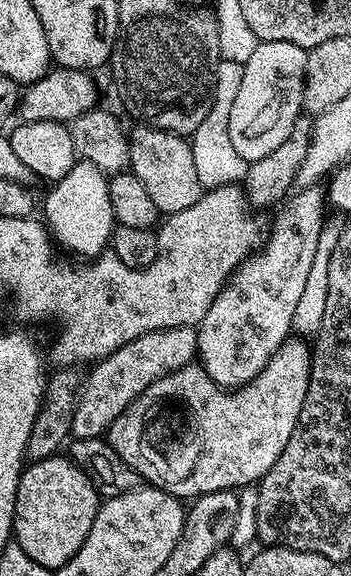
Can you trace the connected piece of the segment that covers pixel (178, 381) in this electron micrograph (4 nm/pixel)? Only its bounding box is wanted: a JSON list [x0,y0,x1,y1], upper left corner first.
[105,339,311,499]

